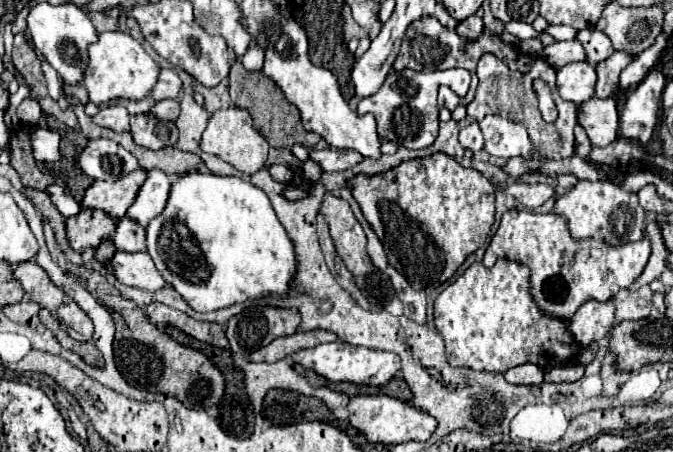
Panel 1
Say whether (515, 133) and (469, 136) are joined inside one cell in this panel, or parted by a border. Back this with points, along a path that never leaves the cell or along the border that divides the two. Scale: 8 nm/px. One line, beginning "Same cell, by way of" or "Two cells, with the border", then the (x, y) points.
Two cells, with the border (478, 122), (478, 125), (480, 126), (480, 131), (484, 136), (483, 149)

